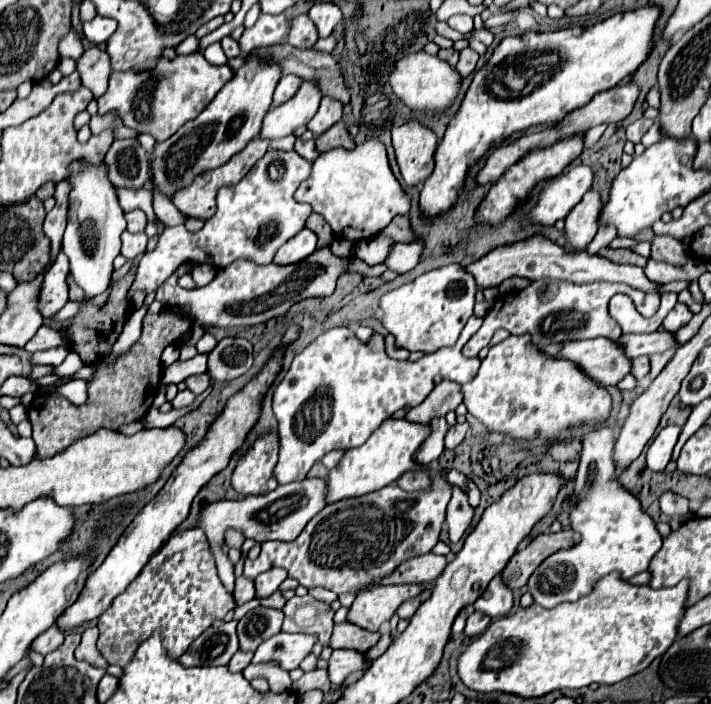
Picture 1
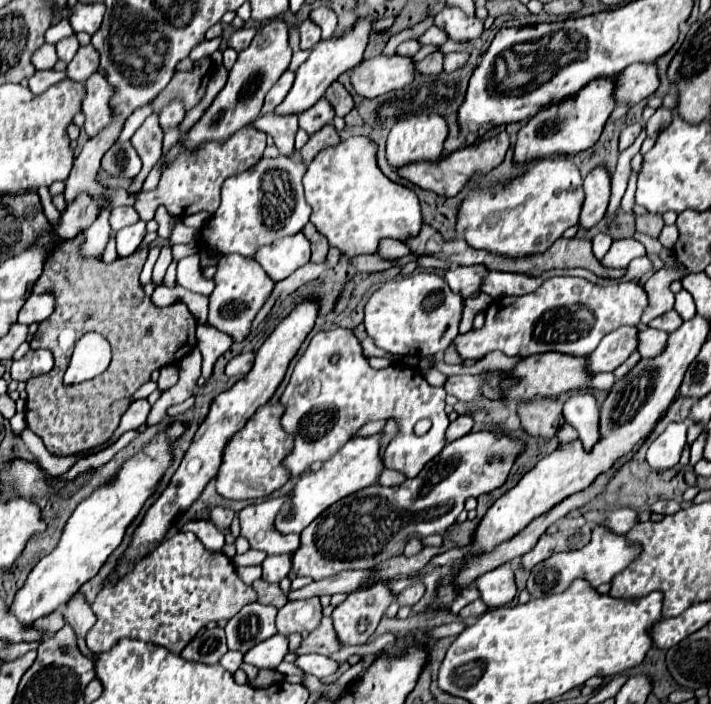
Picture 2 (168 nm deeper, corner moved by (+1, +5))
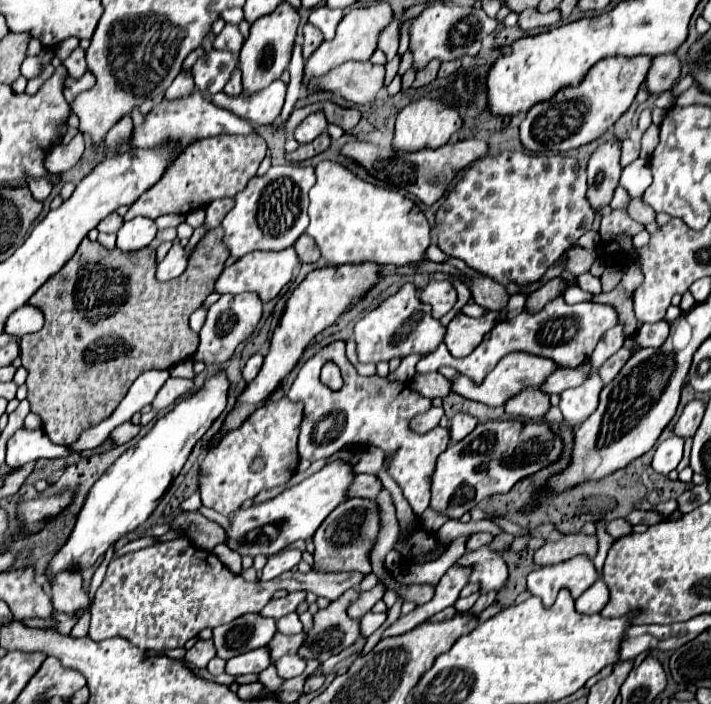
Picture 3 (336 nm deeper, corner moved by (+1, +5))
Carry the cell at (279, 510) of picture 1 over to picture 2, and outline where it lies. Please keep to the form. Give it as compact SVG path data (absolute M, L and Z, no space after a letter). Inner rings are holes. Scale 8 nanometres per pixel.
M277 497L257 505L249 505L239 513L241 537L245 537L253 549L265 551L267 555L295 553L299 549L299 535L279 535L275 527L271 527L281 505L283 497Z

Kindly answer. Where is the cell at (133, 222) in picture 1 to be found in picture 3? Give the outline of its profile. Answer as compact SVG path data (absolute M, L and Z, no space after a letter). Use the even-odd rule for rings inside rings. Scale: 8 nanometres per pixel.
M111 213L111 215L107 215L107 217L97 225L97 229L99 229L101 233L117 233L121 225L123 225L123 217L121 217L119 213Z

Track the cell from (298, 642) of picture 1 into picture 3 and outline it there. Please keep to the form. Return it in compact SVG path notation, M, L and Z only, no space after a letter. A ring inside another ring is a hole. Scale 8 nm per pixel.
M259 647L255 651L237 655L227 661L227 673L231 675L245 675L245 673L261 673L271 665L271 653L267 647Z

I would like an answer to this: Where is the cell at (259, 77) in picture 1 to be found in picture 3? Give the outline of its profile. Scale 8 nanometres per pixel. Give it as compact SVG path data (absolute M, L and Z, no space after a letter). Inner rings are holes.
M281 3L273 13L263 15L251 25L251 35L245 39L243 49L239 53L239 69L243 73L243 91L241 91L243 97L251 97L263 87L269 87L271 81L279 79L281 73L287 69L291 61L297 23L299 23L297 9L293 9L289 3Z

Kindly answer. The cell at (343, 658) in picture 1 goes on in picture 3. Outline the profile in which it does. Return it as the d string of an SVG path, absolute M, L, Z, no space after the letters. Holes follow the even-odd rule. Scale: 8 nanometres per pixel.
M285 655L275 665L277 665L277 671L283 679L291 679L291 677L297 677L305 671L307 661L299 659L299 655Z

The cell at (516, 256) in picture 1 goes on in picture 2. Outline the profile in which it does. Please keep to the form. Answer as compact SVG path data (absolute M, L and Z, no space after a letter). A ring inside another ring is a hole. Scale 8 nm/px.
M453 267L443 277L453 293L459 293L463 299L475 295L481 287L481 279L487 277L489 271L483 271L483 267Z

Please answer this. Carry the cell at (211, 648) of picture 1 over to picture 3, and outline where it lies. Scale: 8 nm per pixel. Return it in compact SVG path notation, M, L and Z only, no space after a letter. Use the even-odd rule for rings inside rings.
M199 639L199 641L185 653L187 663L193 663L193 665L199 667L199 669L205 669L207 663L209 663L213 657L215 657L215 645L211 643L211 639L209 639L209 641Z

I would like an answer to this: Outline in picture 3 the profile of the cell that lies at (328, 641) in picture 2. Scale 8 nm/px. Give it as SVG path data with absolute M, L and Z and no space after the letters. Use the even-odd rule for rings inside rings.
M277 633L271 643L269 643L269 649L271 649L271 659L277 661L281 659L283 655L297 655L299 651L299 645L303 643L303 637L307 637L305 633L299 633L299 635L281 635Z

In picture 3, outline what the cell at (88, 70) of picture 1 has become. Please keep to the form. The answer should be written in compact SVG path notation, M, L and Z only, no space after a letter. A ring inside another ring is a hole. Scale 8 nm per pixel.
M77 47L65 61L63 61L63 65L67 67L67 71L69 71L69 77L73 77L73 79L81 79L83 75L85 75L85 71L87 71L87 61L85 61L85 49L81 49L81 47Z

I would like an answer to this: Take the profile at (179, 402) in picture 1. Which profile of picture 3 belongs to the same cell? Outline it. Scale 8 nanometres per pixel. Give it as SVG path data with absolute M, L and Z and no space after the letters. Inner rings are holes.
M169 377L151 405L153 405L153 409L165 409L165 407L173 405L179 397L187 395L191 389L193 389L193 379L173 379L173 377Z

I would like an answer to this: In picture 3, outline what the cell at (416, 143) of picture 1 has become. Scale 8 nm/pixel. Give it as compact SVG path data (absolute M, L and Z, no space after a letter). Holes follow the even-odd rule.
M421 99L415 103L409 103L401 113L397 115L395 123L395 137L393 147L397 151L421 151L421 149L437 149L449 141L449 137L461 127L461 117L451 107L445 107L443 103L435 99Z

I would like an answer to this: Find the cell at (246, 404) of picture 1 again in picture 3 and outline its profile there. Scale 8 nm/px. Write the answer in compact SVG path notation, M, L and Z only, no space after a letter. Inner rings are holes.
M363 263L363 265L341 265L341 267L323 267L317 271L311 271L305 281L291 293L285 313L277 325L277 329L273 331L271 337L271 347L269 353L265 355L263 367L259 371L259 375L243 389L243 393L237 397L237 403L233 407L231 413L227 413L221 429L209 439L209 449L215 447L215 443L227 433L233 431L237 427L241 427L249 415L259 409L269 395L279 387L279 383L285 379L285 375L297 365L299 357L303 355L303 349L313 341L313 337L323 331L325 327L333 325L337 321L337 317L353 303L353 299L357 295L367 293L375 281L377 281L377 273L379 273L379 265L375 263Z

